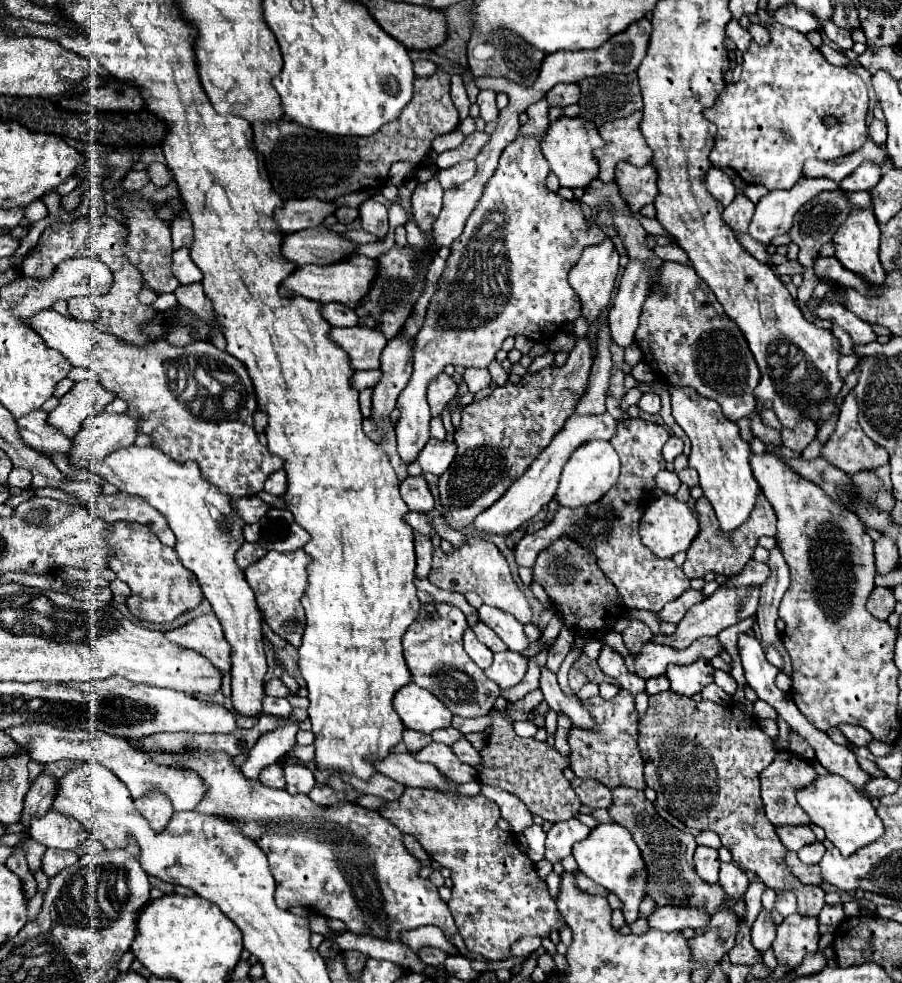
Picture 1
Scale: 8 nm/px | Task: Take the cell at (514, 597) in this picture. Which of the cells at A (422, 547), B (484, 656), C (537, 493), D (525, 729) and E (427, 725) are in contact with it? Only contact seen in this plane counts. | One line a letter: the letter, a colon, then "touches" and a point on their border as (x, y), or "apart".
A: touches (431, 562)
B: apart
C: touches (481, 535)
D: apart
E: apart

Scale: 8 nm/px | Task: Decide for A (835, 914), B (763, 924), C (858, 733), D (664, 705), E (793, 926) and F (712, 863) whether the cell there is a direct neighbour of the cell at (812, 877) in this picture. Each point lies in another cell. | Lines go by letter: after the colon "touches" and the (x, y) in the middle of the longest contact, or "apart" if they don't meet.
A: apart
B: apart
C: apart
D: touches (796, 876)
E: apart
F: apart

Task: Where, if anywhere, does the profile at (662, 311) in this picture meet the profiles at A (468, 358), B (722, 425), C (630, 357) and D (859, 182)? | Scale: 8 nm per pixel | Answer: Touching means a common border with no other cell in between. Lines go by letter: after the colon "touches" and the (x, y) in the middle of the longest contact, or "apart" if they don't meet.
A: apart
B: touches (705, 397)
C: touches (640, 348)
D: apart

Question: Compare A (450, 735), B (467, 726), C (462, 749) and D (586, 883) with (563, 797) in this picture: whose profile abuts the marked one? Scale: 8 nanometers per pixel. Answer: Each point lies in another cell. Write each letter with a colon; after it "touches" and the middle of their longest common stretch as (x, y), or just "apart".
A: apart
B: touches (491, 719)
C: touches (480, 759)
D: apart

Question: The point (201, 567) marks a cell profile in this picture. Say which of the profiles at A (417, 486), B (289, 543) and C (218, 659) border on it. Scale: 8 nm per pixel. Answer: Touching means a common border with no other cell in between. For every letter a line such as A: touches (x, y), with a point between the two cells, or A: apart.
A: apart
B: touches (243, 533)
C: touches (225, 638)

